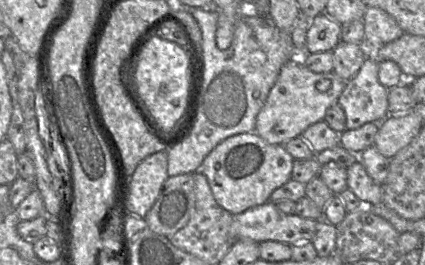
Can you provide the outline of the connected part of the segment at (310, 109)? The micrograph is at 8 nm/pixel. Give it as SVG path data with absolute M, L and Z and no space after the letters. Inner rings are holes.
M301 58L285 63L268 97L256 118L255 133L270 144L284 145L299 137L312 124L323 121L326 111L338 98L345 87L342 80L333 71L314 73L307 69Z

